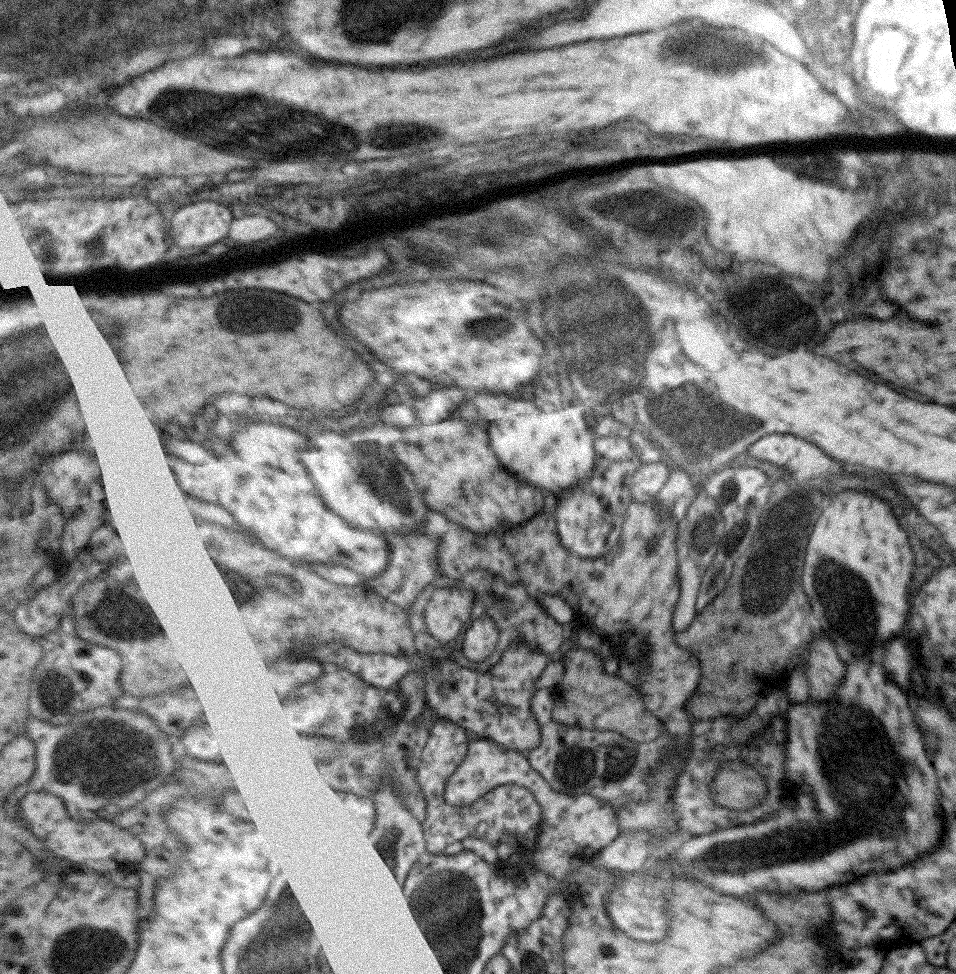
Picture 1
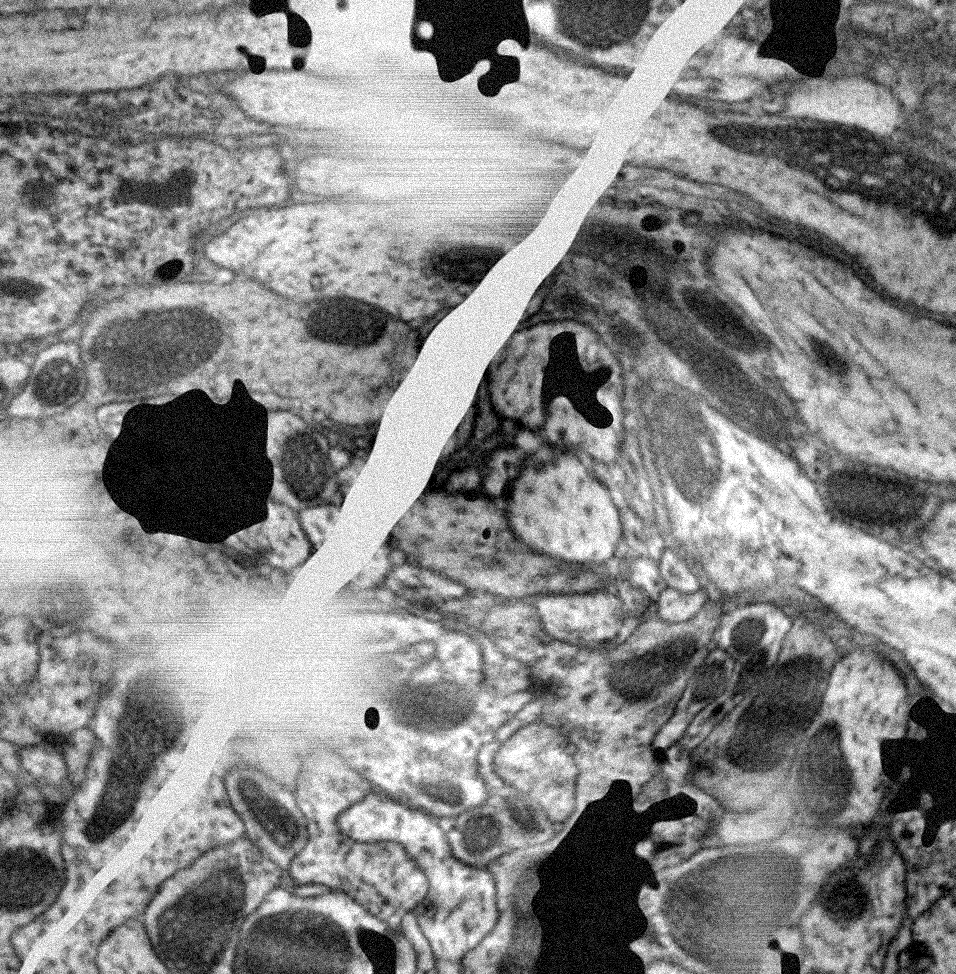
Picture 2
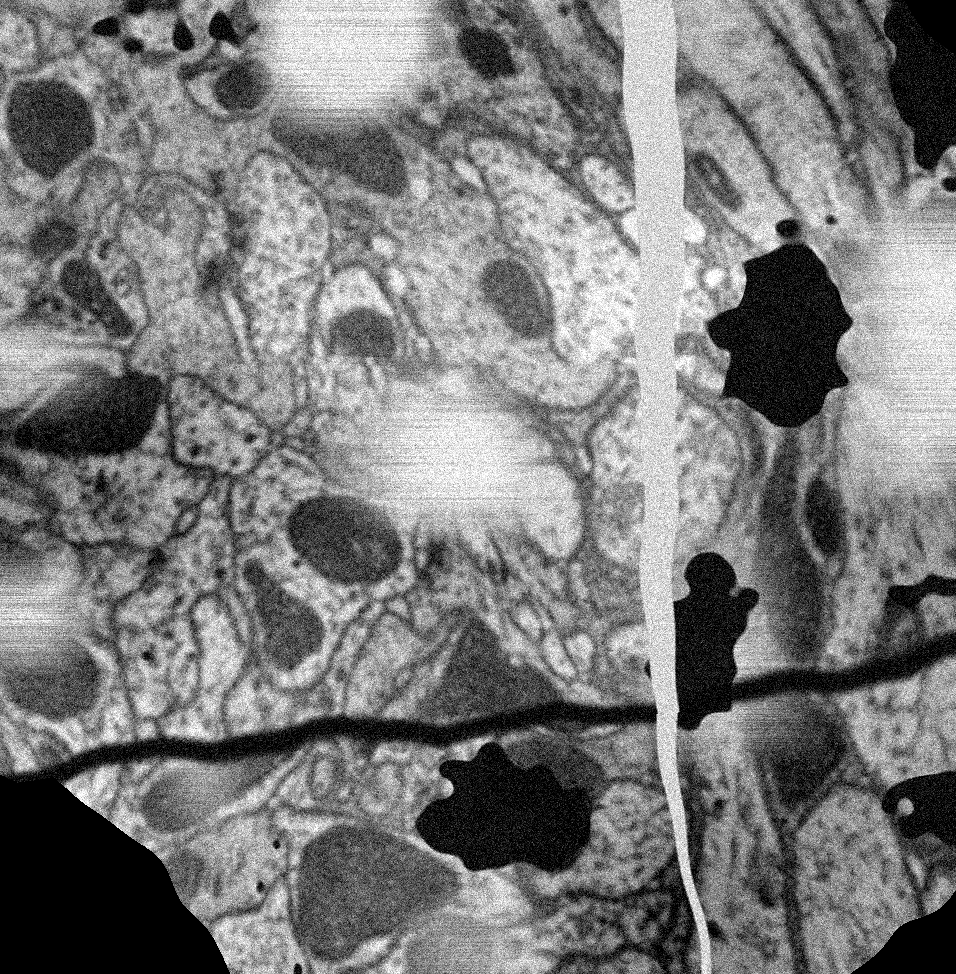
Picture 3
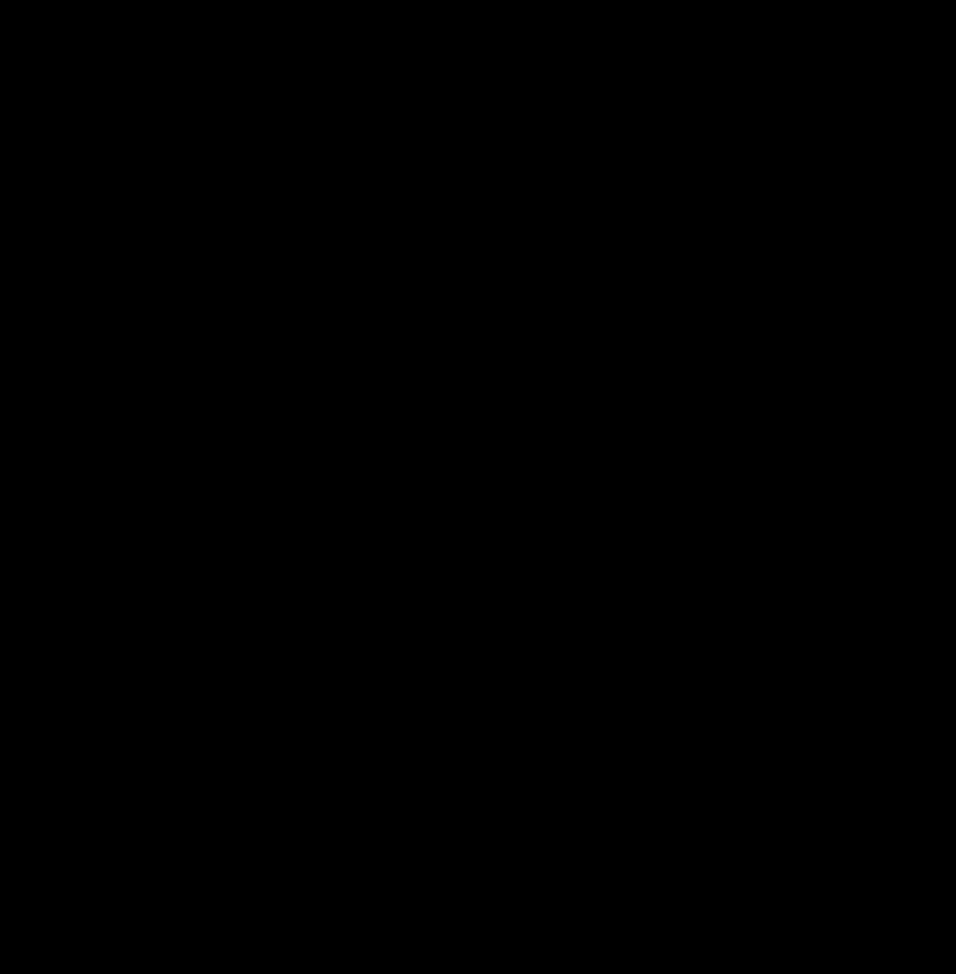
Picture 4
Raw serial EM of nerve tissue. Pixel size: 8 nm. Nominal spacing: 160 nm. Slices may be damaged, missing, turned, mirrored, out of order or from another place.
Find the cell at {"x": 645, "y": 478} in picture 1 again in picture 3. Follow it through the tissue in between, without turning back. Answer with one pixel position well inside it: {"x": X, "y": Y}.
{"x": 552, "y": 651}

